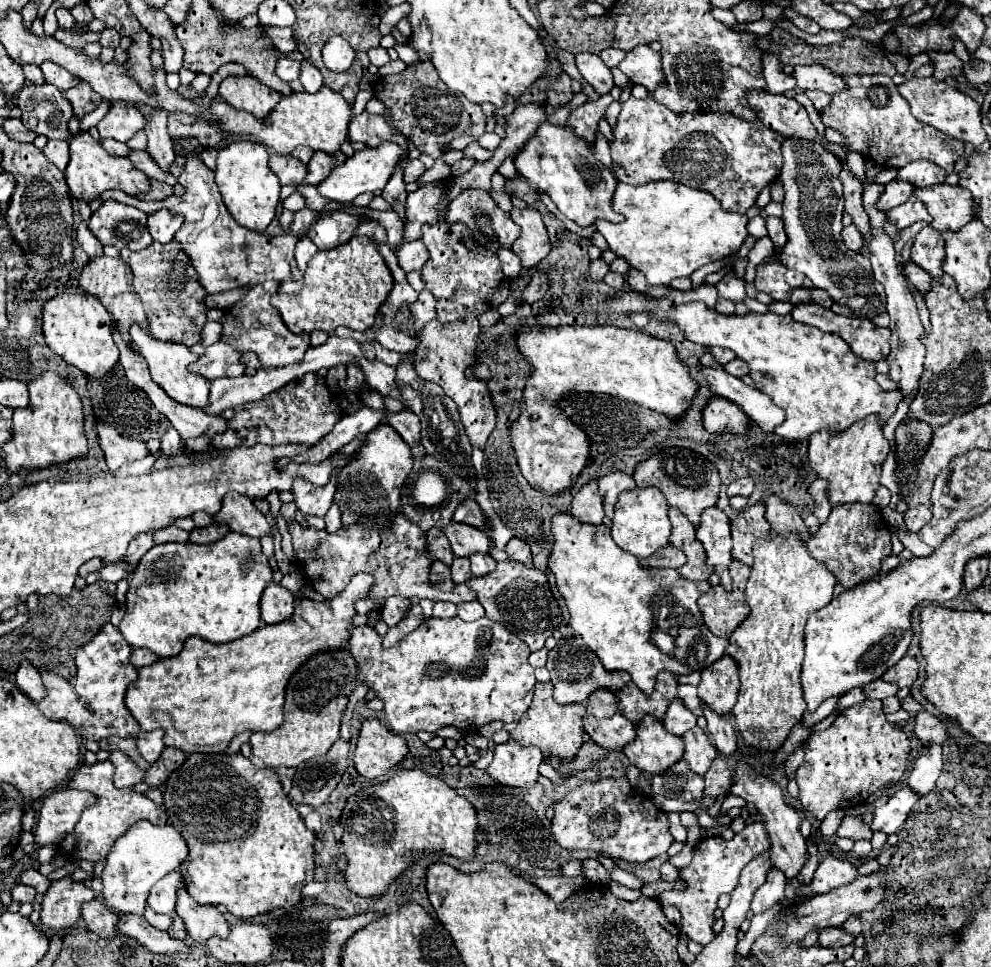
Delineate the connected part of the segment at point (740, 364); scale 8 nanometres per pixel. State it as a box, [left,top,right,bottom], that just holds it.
[724,359,750,377]

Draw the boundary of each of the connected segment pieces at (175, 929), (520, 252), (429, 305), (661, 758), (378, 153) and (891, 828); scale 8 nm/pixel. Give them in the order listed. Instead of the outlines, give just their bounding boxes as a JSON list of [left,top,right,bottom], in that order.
[[168,915,188,941],[510,207,550,271],[410,291,436,337],[624,715,684,775],[318,143,406,203],[870,787,920,835]]

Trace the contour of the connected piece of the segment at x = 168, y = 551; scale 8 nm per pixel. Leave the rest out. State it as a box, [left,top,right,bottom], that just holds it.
[120,533,272,659]

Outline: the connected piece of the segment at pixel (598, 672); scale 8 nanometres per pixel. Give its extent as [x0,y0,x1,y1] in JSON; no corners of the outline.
[546,637,630,705]

